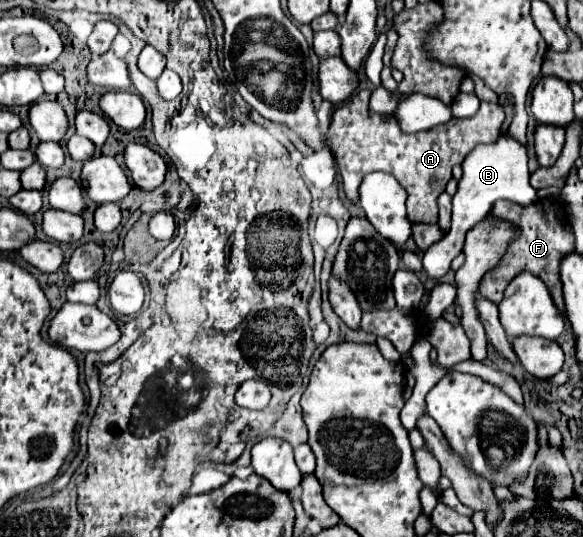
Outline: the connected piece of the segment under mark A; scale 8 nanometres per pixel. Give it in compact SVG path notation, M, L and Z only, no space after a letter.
M358 91L356 95L352 95L344 105L340 105L334 115L332 115L332 123L330 127L322 133L326 139L326 145L330 147L330 151L334 151L336 155L336 163L342 175L342 183L344 183L344 191L348 195L348 199L358 201L358 187L364 179L364 175L368 175L370 171L384 171L390 173L398 179L398 183L406 189L408 199L406 199L406 209L408 209L408 219L412 223L436 223L438 221L438 195L444 193L446 183L452 179L452 167L454 165L462 165L462 161L466 159L466 155L480 143L494 143L500 137L500 127L504 123L504 109L500 103L490 103L490 101L480 101L480 109L474 113L474 117L468 119L452 119L440 127L432 127L428 131L420 131L420 133L404 133L400 131L394 115L390 115L388 119L384 119L382 115L368 115L368 101L370 101L370 91Z

